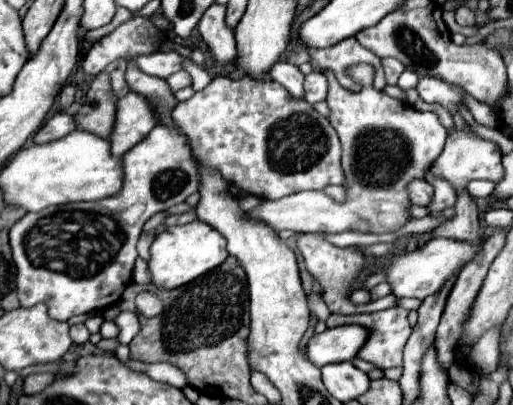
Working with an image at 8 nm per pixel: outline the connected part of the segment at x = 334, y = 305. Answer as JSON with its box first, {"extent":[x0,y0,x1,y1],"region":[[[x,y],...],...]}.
{"extent":[298,232,396,314],"region":[[[324,232],[316,234],[298,234],[298,250],[304,258],[306,270],[316,278],[316,282],[322,286],[322,300],[326,302],[330,312],[340,312],[340,314],[362,314],[362,312],[378,312],[396,306],[396,297],[389,294],[380,300],[370,300],[366,304],[354,304],[350,300],[350,288],[354,286],[354,280],[362,272],[362,262],[364,254],[360,248],[338,248],[326,240]]]}

